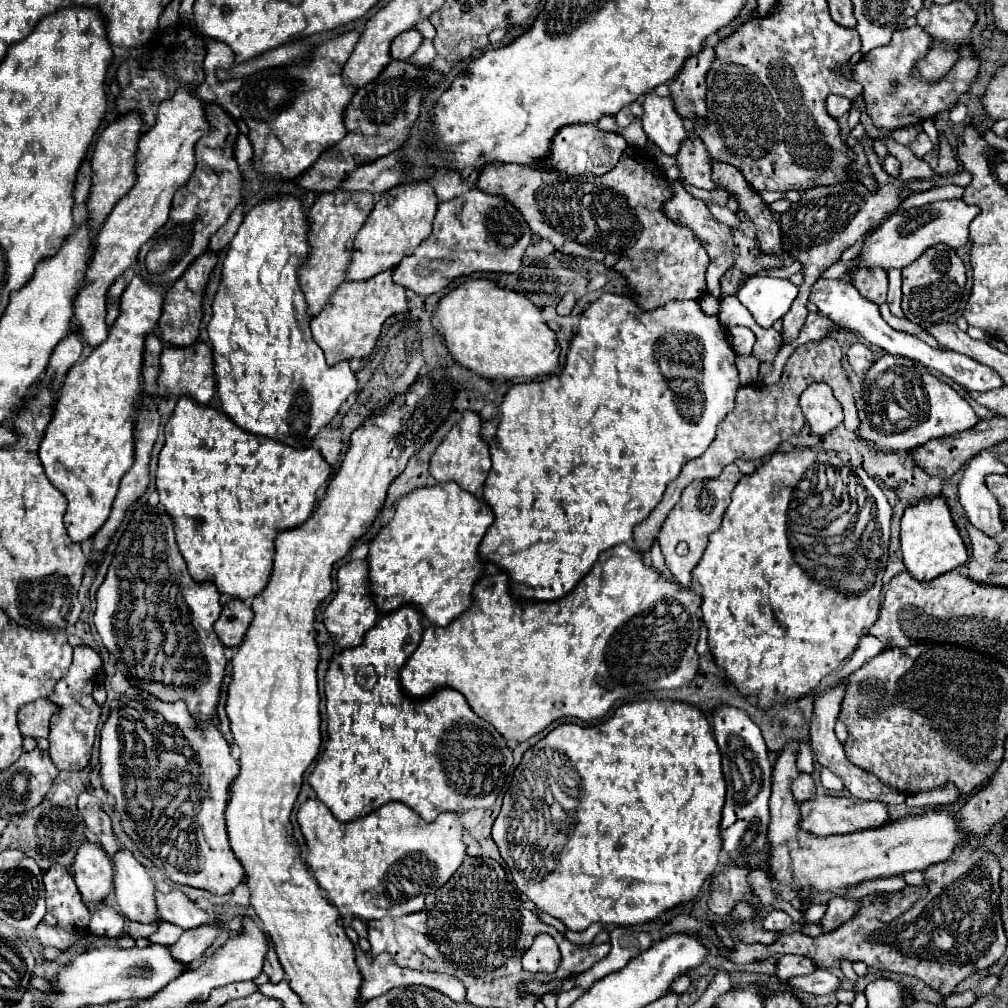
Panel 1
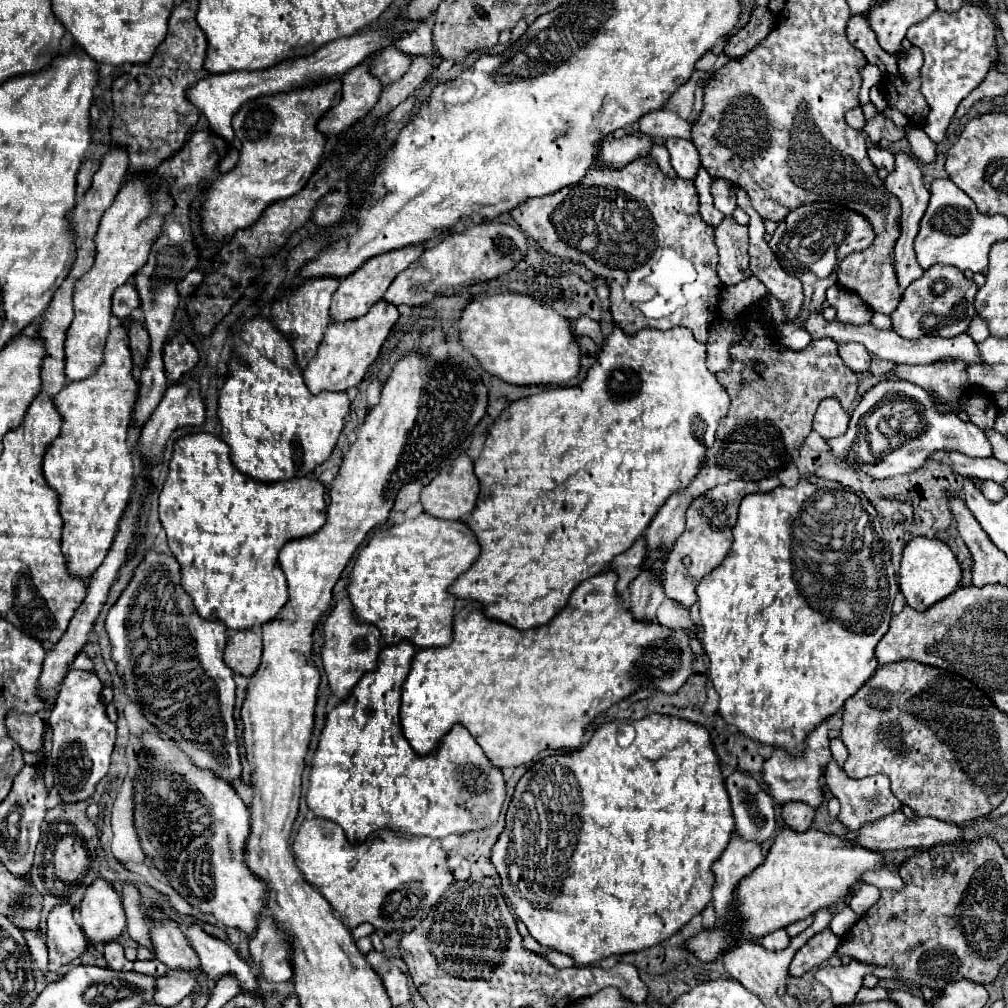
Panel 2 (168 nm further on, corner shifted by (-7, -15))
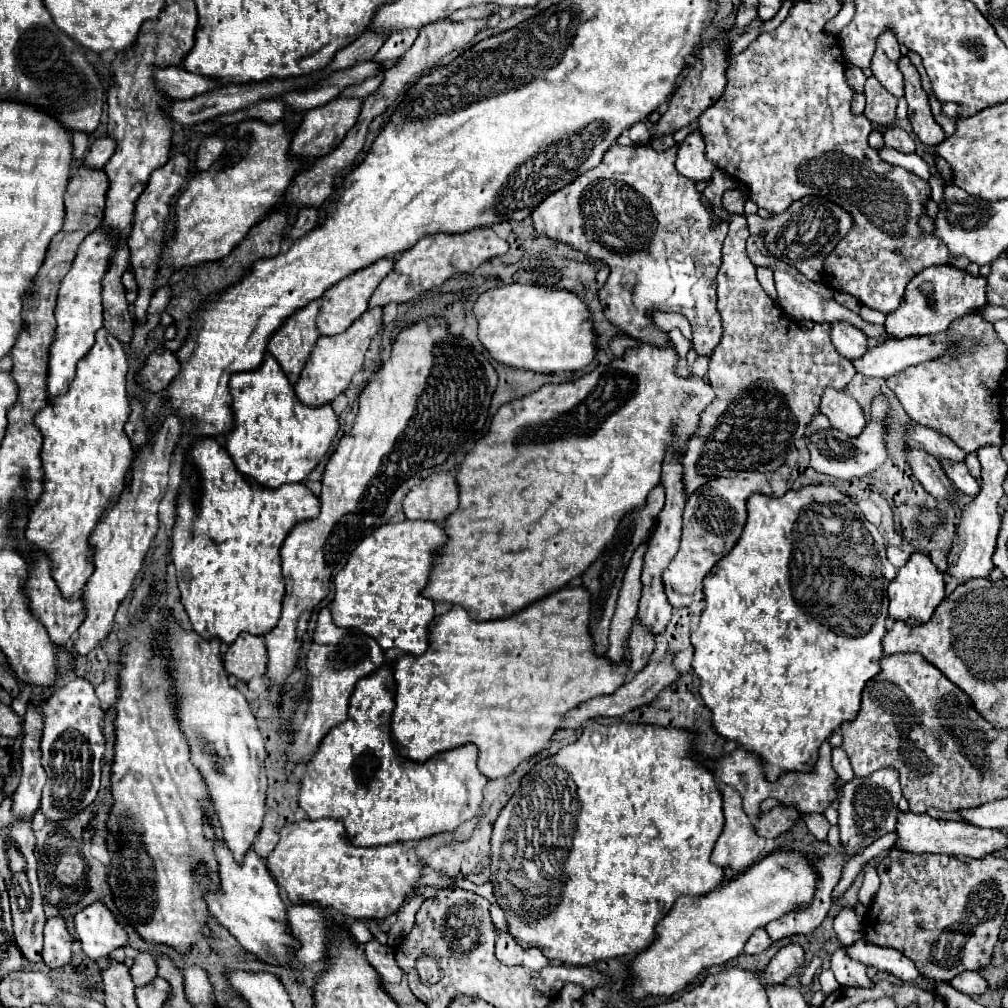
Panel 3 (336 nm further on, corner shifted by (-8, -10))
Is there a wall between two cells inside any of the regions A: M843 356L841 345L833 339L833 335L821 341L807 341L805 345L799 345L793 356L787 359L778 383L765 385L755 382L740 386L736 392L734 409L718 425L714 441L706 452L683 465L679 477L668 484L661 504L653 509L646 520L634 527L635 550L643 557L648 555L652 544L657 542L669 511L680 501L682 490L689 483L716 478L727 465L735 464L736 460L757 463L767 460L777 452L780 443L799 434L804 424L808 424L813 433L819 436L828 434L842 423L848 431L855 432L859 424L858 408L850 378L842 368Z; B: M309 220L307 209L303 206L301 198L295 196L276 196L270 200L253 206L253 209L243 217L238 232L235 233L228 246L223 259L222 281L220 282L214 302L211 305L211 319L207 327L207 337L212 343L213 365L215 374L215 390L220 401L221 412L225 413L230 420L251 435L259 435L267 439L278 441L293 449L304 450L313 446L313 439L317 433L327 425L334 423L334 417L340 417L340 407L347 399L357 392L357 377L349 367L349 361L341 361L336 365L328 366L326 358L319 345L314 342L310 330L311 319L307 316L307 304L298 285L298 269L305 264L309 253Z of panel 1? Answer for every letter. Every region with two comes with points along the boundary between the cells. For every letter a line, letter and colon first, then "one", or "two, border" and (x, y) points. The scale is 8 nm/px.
A: two, border (843, 422), (840, 404), (831, 388), (818, 381), (812, 382), (798, 399), (807, 423)
B: one

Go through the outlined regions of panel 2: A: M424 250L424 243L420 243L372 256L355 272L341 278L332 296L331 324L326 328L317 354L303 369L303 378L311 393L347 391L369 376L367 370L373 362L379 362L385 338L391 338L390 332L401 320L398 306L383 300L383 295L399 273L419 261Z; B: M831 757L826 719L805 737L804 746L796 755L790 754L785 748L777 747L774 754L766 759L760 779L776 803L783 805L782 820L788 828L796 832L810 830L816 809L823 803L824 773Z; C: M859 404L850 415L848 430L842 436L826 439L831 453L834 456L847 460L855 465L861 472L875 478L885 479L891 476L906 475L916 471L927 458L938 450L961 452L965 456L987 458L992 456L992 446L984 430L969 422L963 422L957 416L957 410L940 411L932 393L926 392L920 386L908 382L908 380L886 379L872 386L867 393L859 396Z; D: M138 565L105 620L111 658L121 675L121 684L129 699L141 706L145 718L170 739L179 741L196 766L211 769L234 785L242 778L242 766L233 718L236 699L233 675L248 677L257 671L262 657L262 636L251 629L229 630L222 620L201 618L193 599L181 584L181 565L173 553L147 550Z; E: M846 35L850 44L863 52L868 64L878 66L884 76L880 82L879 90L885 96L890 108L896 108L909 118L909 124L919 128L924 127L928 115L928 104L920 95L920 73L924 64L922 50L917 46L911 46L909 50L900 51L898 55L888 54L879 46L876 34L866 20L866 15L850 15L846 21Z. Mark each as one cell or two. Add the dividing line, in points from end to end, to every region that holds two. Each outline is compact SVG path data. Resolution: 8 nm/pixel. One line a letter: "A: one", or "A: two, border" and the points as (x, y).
A: two, border (382, 299), (379, 299), (363, 315), (343, 321), (332, 321)
B: two, border (783, 805), (789, 800), (800, 800), (816, 808)
C: one
D: two, border (229, 630), (223, 649), (223, 658), (233, 673)
E: two, border (898, 55), (896, 62), (897, 72), (884, 75)

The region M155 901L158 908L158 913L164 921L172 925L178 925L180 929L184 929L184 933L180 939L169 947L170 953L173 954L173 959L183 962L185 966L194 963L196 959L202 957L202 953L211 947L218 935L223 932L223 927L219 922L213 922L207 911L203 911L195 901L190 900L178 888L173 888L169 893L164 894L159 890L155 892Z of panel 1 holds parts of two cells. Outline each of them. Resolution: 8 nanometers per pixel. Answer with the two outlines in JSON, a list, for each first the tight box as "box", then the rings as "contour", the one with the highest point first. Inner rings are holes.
[{"box":[155,888,213,929],"contour":[[[173,888],[166,894],[157,890],[155,901],[161,919],[172,925],[178,925],[180,929],[196,929],[213,922],[207,911],[203,911],[178,888]]]},{"box":[169,921,223,966],"contour":[[[215,921],[196,929],[184,930],[180,939],[169,947],[173,959],[183,962],[185,966],[194,963],[202,957],[202,953],[211,947],[218,935],[223,932],[223,927]]]}]

